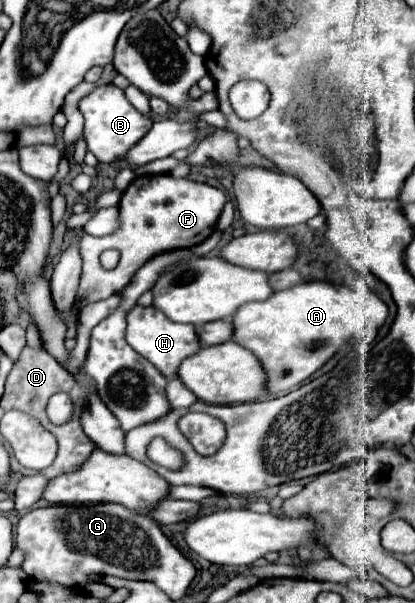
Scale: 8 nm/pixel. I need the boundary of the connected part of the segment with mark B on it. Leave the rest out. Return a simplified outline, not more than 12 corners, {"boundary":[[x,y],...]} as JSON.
{"boundary":[[114,84],[78,102],[98,162],[116,162],[152,128]]}

